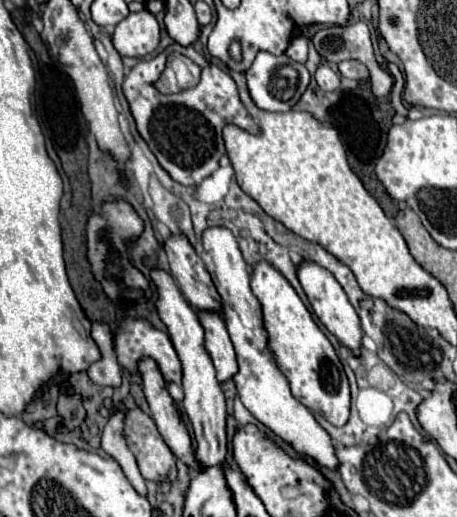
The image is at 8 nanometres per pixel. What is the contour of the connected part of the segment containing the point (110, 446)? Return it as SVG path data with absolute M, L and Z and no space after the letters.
M121 404L121 412L117 412L117 414L113 414L111 418L109 418L109 422L107 422L107 428L109 428L109 438L105 438L107 436L107 432L103 434L103 440L107 442L103 442L101 444L101 448L109 454L109 456L113 456L121 466L123 466L123 472L125 472L125 476L129 478L129 482L133 484L133 488L139 492L139 494L147 494L147 488L145 488L145 480L141 478L141 474L139 474L139 468L137 468L137 464L135 464L135 456L131 454L131 450L125 446L125 438L123 438L123 416L125 414L125 406Z

